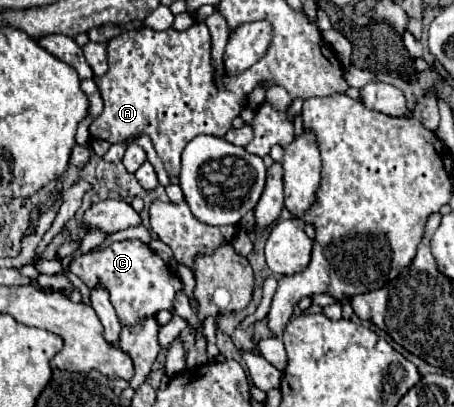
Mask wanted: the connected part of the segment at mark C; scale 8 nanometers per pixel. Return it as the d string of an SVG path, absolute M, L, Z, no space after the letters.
M140 240L112 242L104 250L92 250L74 260L70 272L74 272L88 288L94 288L94 284L102 284L102 288L110 292L110 302L124 326L156 316L160 310L174 312L176 292L184 288L178 274L170 270L168 264L162 262L162 258Z

